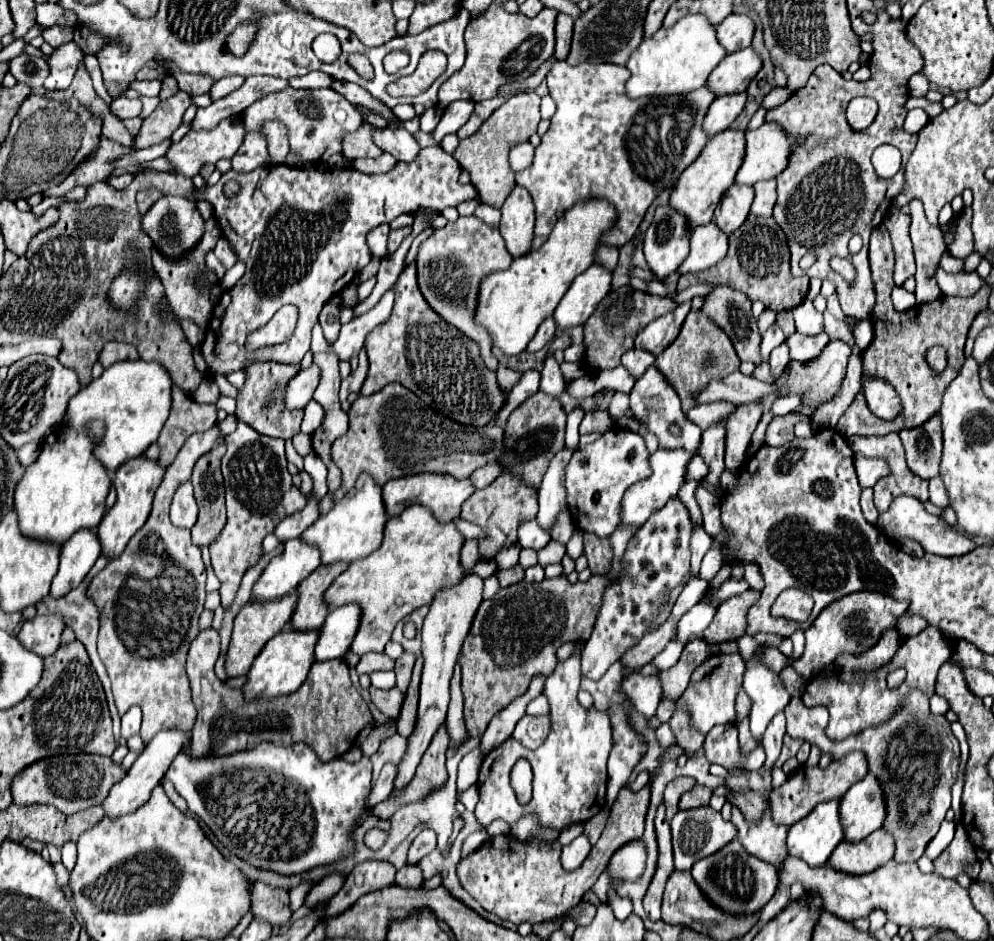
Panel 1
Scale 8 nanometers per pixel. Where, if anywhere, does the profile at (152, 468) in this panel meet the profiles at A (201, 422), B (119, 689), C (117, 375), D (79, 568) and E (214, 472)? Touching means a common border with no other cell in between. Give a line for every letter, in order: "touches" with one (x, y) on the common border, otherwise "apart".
A: touches (160, 464)
B: touches (147, 518)
C: touches (127, 460)
D: touches (99, 541)
E: apart

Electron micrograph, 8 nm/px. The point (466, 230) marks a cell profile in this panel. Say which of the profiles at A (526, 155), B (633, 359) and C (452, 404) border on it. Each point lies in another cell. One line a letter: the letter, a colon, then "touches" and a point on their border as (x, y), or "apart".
A: apart
B: apart
C: touches (450, 323)

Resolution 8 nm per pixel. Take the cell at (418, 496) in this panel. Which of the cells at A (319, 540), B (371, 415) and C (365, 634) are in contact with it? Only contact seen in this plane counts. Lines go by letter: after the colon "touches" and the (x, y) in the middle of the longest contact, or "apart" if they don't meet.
A: touches (384, 503)
B: touches (427, 471)
C: touches (427, 507)

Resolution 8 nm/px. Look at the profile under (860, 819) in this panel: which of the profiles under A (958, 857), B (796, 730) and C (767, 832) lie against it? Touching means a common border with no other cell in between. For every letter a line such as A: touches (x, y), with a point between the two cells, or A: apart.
A: apart
B: touches (884, 796)
C: apart

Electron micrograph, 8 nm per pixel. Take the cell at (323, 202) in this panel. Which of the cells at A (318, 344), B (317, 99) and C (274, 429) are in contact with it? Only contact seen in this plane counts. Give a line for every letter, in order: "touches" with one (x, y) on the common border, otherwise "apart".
A: touches (310, 335)
B: touches (250, 171)
C: touches (271, 361)

